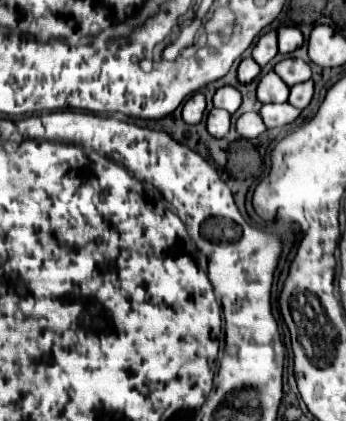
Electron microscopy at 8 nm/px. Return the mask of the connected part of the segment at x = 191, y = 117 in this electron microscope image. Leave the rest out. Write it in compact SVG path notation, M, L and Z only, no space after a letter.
M195 93L185 105L183 105L183 119L185 123L199 123L203 119L205 113L205 95L203 93Z

